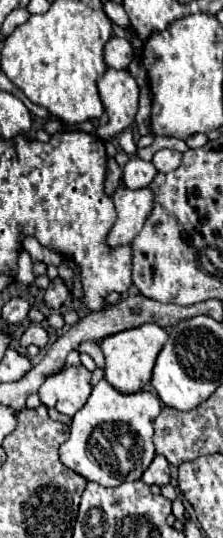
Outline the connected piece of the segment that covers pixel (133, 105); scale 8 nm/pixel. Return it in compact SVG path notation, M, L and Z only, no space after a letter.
M108 68L98 78L98 92L110 121L97 126L95 134L107 141L134 122L138 110L138 86L130 72Z

